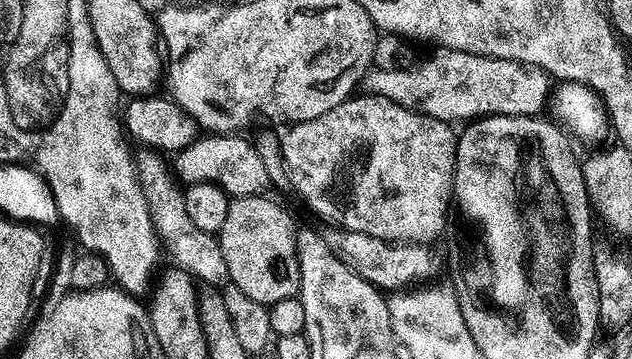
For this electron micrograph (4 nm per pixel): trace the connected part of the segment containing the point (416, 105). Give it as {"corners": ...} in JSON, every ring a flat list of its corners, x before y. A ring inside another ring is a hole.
{"corners":[[466,52,440,53,441,58,429,60,418,68,399,66,395,70,379,72,370,70,365,73,363,88,370,96,386,96,391,102,403,106,412,112,422,112,436,120,454,122,453,120,472,121,483,116,537,116,546,110,551,100,551,80,546,73,536,66,518,64,516,60,491,58]]}

